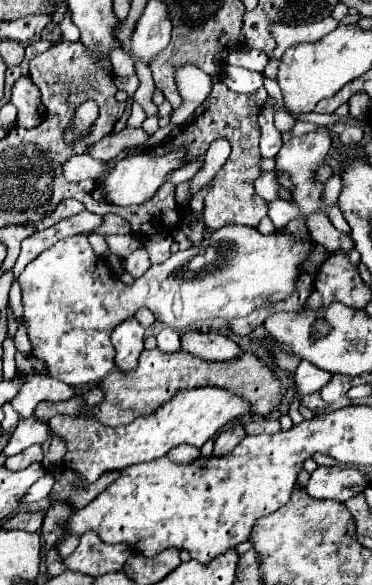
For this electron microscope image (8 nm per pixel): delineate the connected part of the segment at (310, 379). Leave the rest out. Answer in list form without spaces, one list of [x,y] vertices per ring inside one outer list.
[[[300,361],[294,373],[294,379],[296,379],[296,393],[300,393],[300,399],[302,399],[304,395],[318,393],[332,379],[332,373],[320,371],[316,365],[308,361]]]

